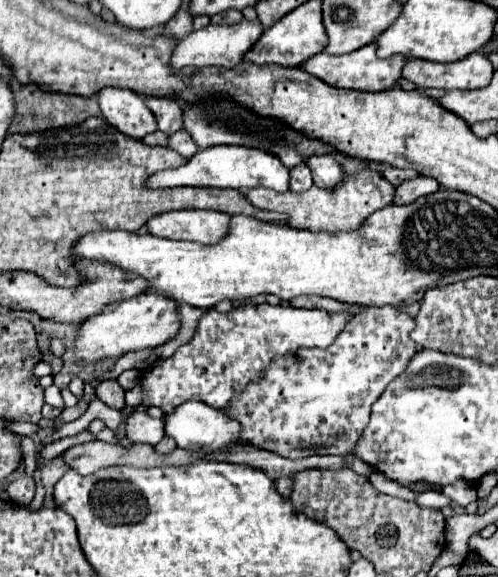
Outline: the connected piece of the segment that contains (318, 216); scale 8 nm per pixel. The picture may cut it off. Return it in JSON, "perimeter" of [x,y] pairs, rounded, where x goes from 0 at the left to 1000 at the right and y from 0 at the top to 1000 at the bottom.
{"perimeter":[[[741,291],[709,303],[693,303],[689,317],[661,331],[629,321],[624,331],[612,331],[612,334],[588,334],[588,331],[556,334],[556,331],[540,331],[540,328],[492,328],[488,338],[520,362],[572,369],[580,393],[665,404],[665,400],[717,397],[749,366],[757,366],[789,348],[789,331],[793,331],[793,324],[765,300]]]}

